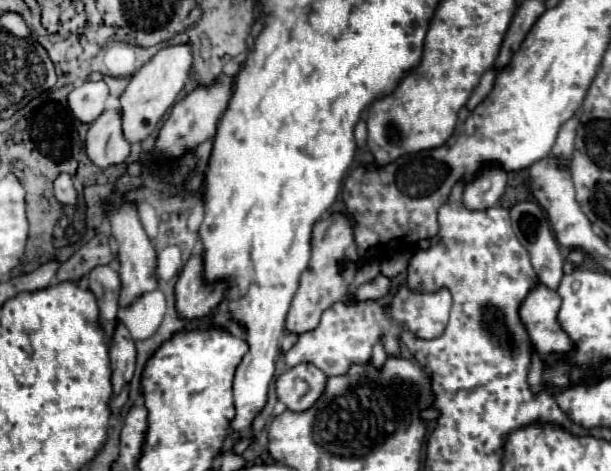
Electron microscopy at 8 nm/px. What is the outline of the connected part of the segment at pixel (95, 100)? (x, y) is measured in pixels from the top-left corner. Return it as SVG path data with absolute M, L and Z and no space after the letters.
M103 80L85 82L79 88L73 88L73 92L67 96L67 104L77 120L81 120L83 124L91 124L103 114L107 98L109 88Z

